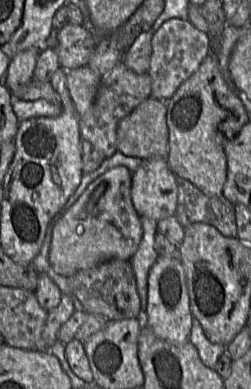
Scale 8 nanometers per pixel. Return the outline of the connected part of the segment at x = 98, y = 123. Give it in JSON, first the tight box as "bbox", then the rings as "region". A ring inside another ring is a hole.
{"bbox":[80,61,152,158],"region":[[[122,61],[102,76],[94,102],[80,118],[81,138],[90,141],[97,150],[109,158],[117,152],[117,127],[121,119],[130,114],[143,101],[151,97],[152,81],[148,73],[137,74]]]}

